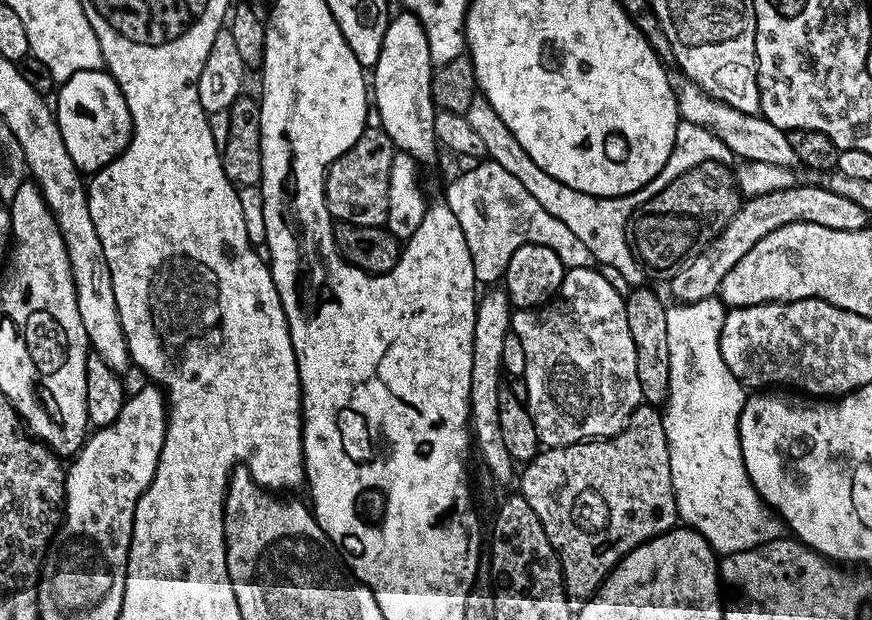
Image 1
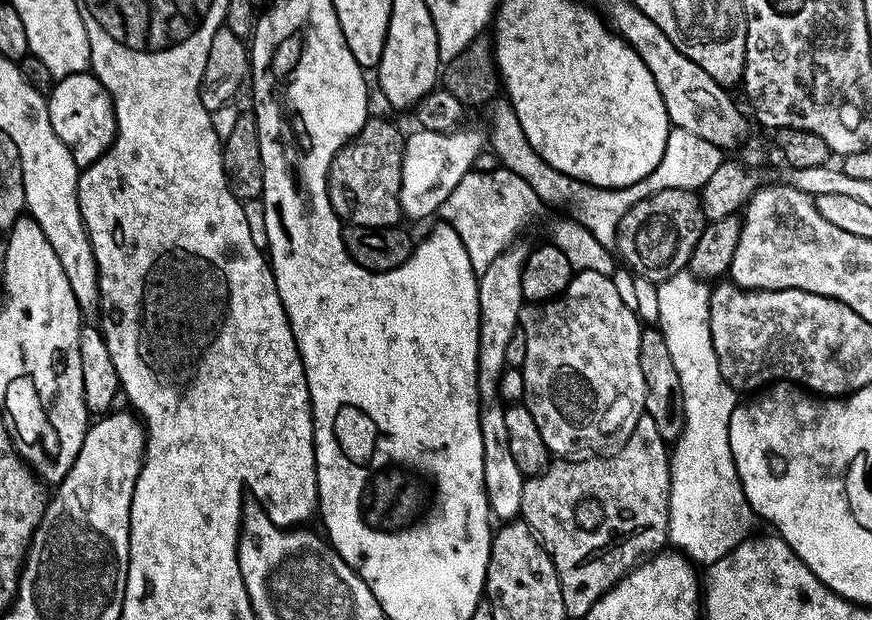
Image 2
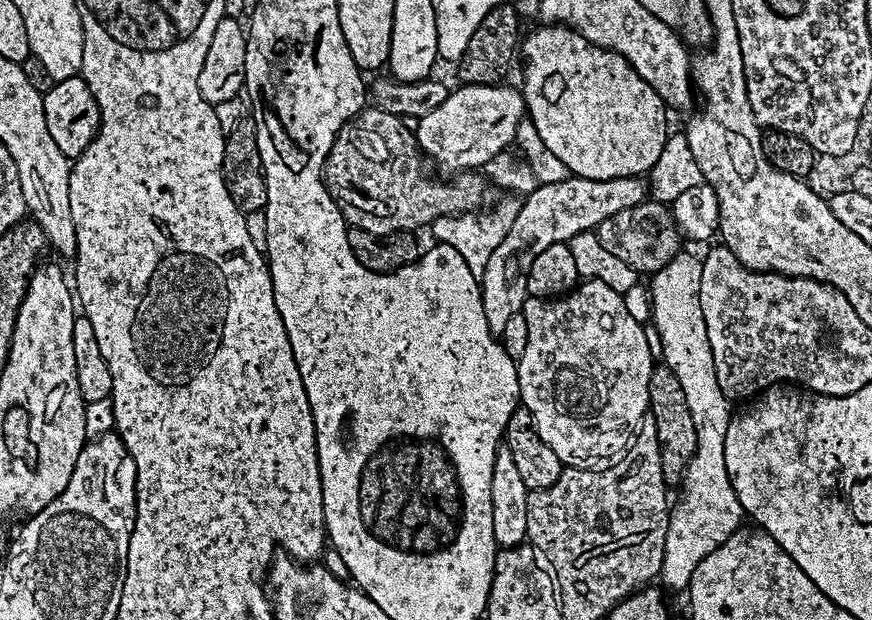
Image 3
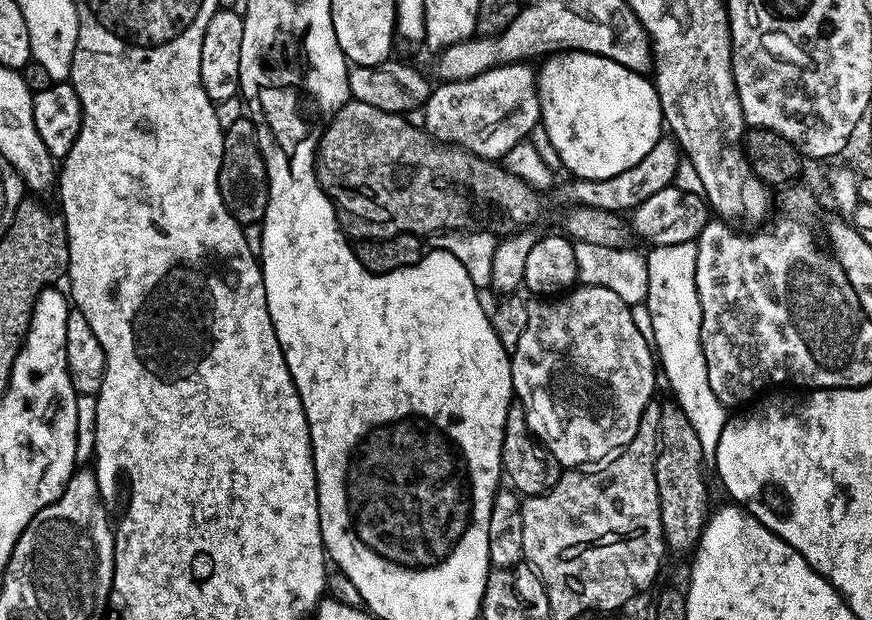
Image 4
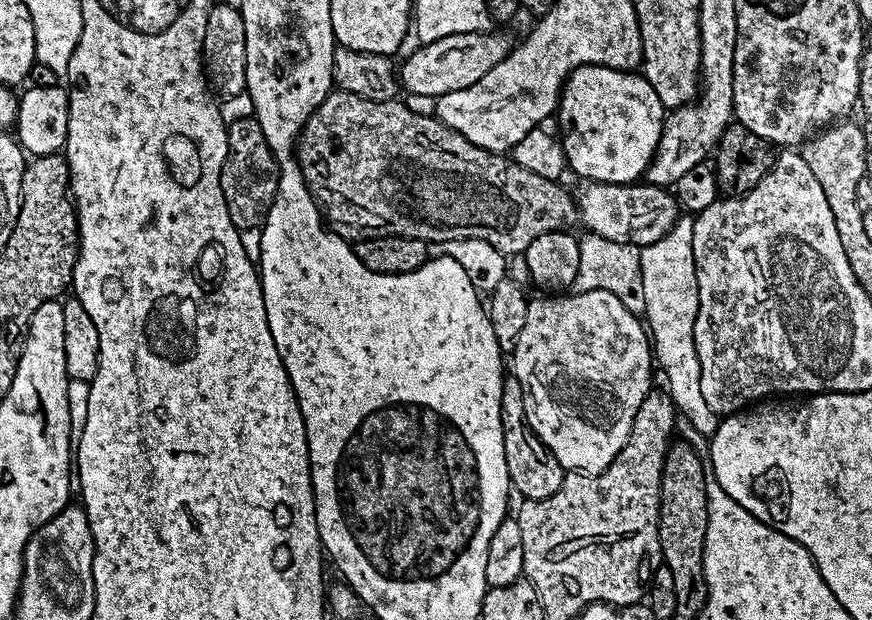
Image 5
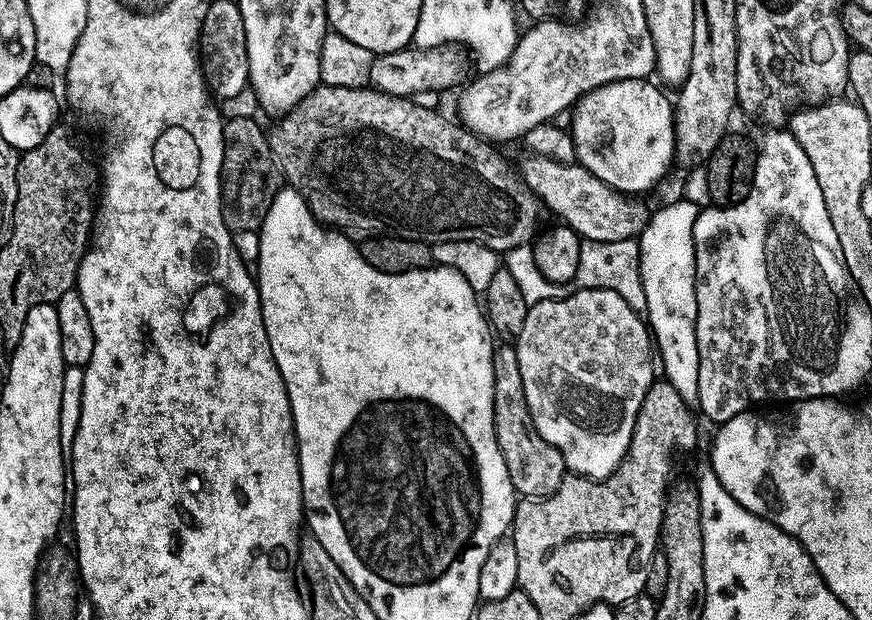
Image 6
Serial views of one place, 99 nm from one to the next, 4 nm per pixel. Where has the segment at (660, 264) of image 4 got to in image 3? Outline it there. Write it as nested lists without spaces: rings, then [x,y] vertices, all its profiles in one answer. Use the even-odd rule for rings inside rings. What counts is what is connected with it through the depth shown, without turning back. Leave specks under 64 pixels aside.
[[[687,250],[681,251],[662,269],[651,277],[652,280],[652,316],[656,319],[656,332],[660,335],[660,344],[664,347],[663,363],[682,382],[682,390],[686,394],[686,406],[690,406],[690,418],[694,418],[696,431],[696,453],[688,463],[684,479],[679,485],[680,501],[671,505],[668,513],[668,529],[666,530],[666,546],[664,561],[660,567],[659,579],[664,580],[663,587],[687,589],[690,578],[708,552],[741,527],[746,513],[738,502],[738,494],[734,494],[734,486],[730,482],[730,474],[726,474],[726,458],[724,443],[726,442],[726,426],[730,419],[730,401],[722,394],[718,386],[718,378],[714,374],[714,358],[710,354],[710,342],[706,338],[706,322],[702,318],[700,305],[700,279],[702,278],[701,257],[691,256]]]

